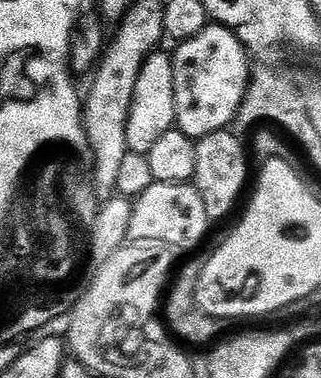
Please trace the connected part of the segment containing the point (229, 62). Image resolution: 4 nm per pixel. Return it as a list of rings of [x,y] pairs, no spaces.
[[[207,23],[196,38],[188,38],[177,45],[172,52],[172,78],[176,90],[176,114],[174,123],[182,133],[197,142],[208,134],[229,129],[238,116],[240,106],[246,97],[252,75],[251,57],[248,49],[238,40],[238,35],[223,24]]]

